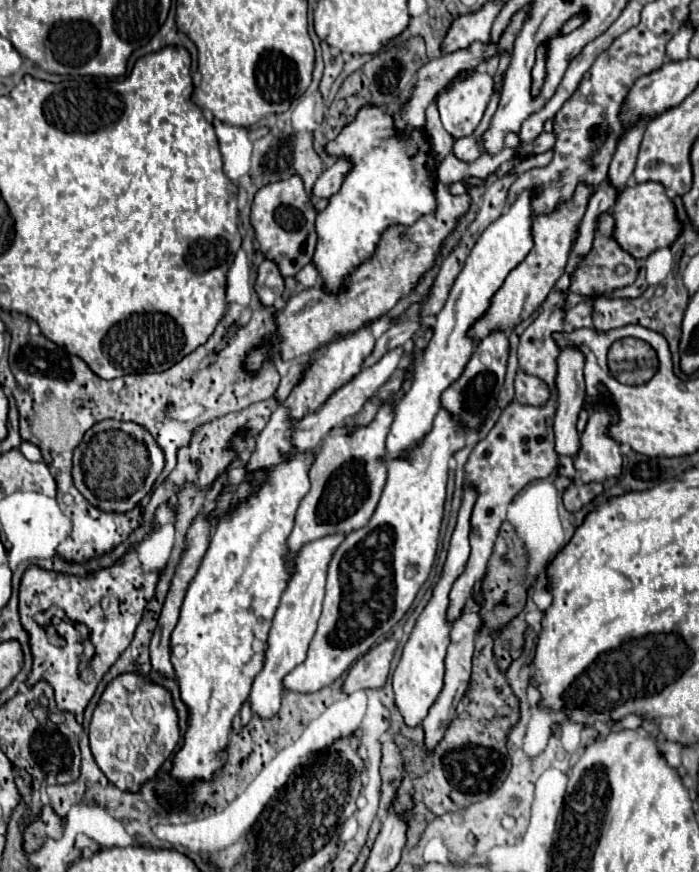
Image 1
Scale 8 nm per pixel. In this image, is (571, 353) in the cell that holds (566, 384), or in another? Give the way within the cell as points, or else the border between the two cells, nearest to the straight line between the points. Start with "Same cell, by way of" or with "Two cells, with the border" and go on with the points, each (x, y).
Same cell, by way of (566, 369)

